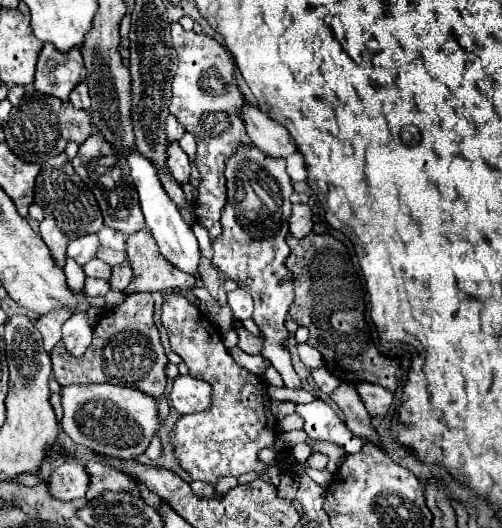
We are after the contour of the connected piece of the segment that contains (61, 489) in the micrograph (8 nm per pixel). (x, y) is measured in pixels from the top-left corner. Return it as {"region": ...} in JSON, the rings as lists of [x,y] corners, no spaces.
{"region":[[[65,463],[57,471],[51,473],[49,491],[53,497],[57,497],[61,501],[73,501],[73,499],[85,497],[87,489],[89,489],[89,481],[91,481],[91,477],[85,471],[85,467]]]}

